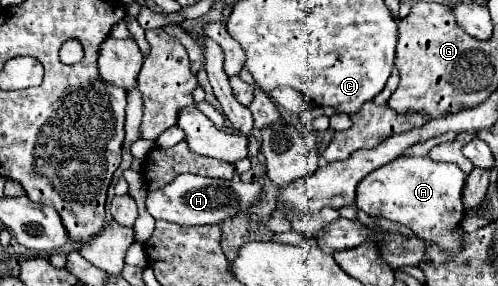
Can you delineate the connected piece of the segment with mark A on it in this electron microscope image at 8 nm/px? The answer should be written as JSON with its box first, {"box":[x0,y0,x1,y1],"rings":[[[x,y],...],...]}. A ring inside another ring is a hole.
{"box":[357,157,465,253],"rings":[[[401,157],[385,169],[377,169],[357,185],[357,207],[371,217],[385,217],[407,225],[423,241],[437,243],[447,253],[461,249],[459,235],[465,207],[461,205],[461,189],[465,185],[465,173],[455,163],[431,161],[429,157]]]}

